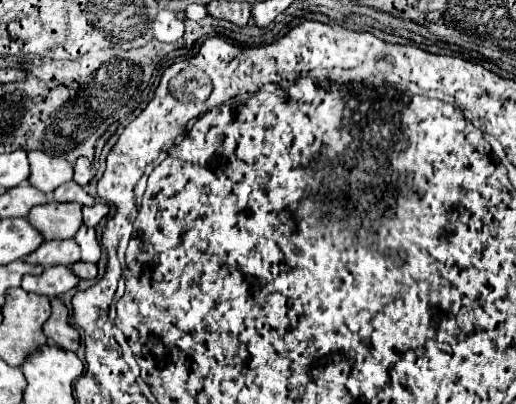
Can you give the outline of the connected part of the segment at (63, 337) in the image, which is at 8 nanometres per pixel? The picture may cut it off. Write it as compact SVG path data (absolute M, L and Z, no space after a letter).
M53 298L51 308L53 308L53 312L51 312L49 320L43 324L45 336L65 350L77 350L81 338L79 338L79 332L69 322L69 310L65 308L63 300Z

